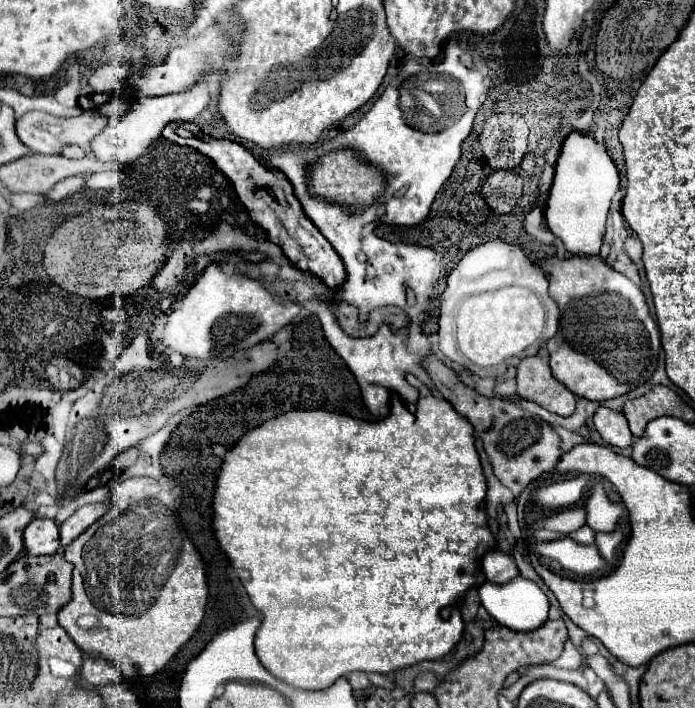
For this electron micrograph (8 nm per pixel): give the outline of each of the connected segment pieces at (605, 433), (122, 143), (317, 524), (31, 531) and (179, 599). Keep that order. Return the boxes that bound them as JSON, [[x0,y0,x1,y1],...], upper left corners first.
[[594,406,632,448],[92,76,210,166],[214,394,496,690],[24,518,58,554],[58,478,206,680]]

